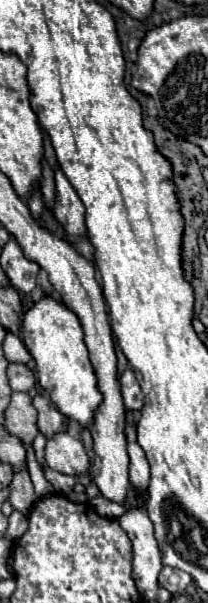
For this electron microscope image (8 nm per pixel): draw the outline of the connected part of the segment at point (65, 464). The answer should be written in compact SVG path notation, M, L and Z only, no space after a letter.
M58 433L46 443L46 461L50 469L66 475L80 475L90 469L82 441L70 433Z

